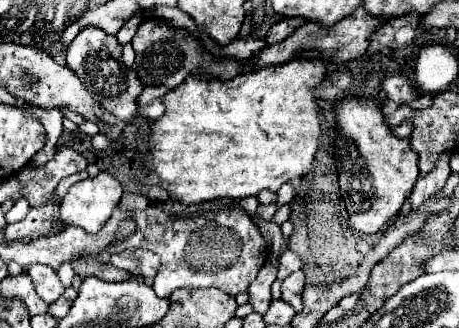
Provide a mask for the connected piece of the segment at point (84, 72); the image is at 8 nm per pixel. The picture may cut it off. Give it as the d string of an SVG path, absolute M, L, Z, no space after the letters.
M83 28L77 38L67 46L65 50L65 62L71 70L77 72L77 76L87 84L87 88L97 94L99 102L111 112L115 114L119 120L125 120L129 122L133 116L135 116L135 98L141 94L143 90L143 84L139 82L135 70L131 70L131 76L129 74L129 68L125 70L123 66L123 60L121 60L121 44L117 42L115 36L103 32L101 28Z

